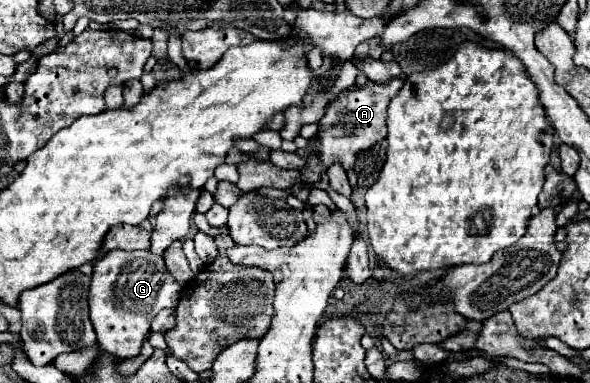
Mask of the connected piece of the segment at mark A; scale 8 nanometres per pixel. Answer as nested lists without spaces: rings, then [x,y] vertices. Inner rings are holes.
[[[399,77],[391,79],[391,83],[367,83],[363,87],[351,87],[341,93],[333,105],[327,107],[323,119],[319,121],[319,159],[329,167],[333,163],[341,163],[347,171],[353,169],[355,157],[359,151],[369,149],[371,145],[383,141],[387,137],[387,105],[397,95],[404,85],[404,80]]]

